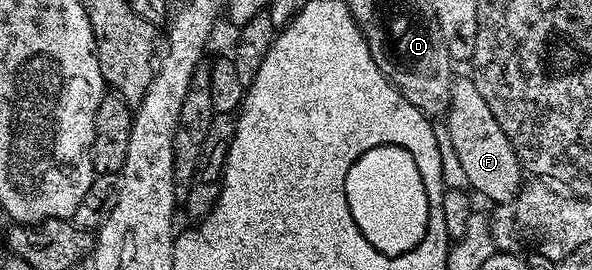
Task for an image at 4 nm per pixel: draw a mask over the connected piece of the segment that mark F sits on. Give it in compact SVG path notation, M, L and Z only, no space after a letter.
M456 78L452 82L447 117L445 138L451 142L453 149L457 149L457 157L460 158L461 165L465 169L467 187L476 196L479 194L492 199L492 204L495 205L512 199L524 186L525 172L509 137L505 137L501 125L497 125L497 117L493 117L493 109L485 105L485 97L481 97L474 78Z

